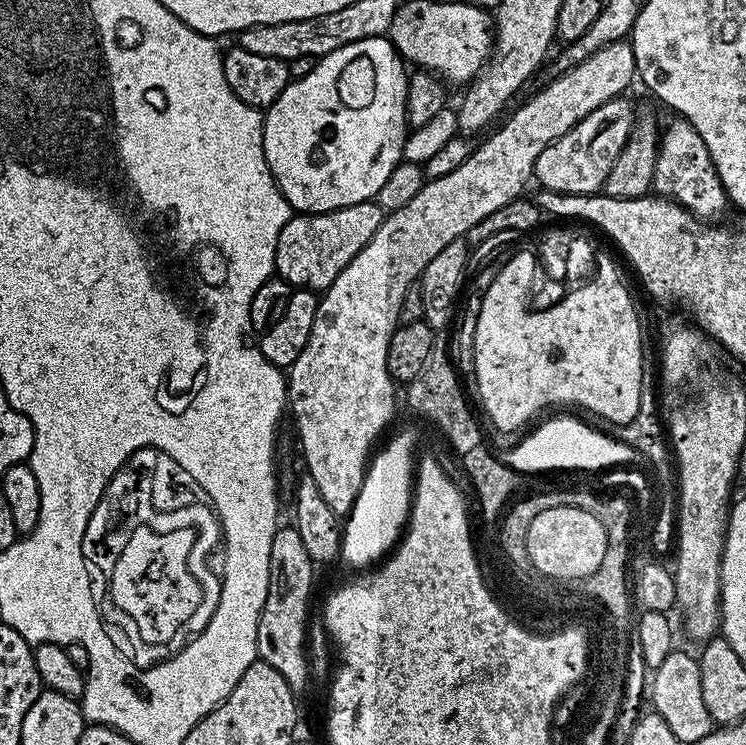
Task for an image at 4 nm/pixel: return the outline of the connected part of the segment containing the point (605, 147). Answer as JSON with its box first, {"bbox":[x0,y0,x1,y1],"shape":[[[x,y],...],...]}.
{"bbox":[535,105,632,195],"shape":[[[604,105],[598,106],[596,120],[582,118],[553,144],[546,145],[536,159],[535,183],[540,183],[538,185],[541,189],[564,192],[566,195],[599,193],[610,174],[610,166],[614,166],[615,160],[612,156],[618,158],[622,146],[632,132],[631,123],[616,124],[617,114],[615,107],[608,110]]]}

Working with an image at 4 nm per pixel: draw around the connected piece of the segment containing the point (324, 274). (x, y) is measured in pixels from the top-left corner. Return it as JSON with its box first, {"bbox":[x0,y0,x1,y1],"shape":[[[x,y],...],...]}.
{"bbox":[275,200,385,290],"shape":[[[368,200],[333,212],[289,216],[286,226],[282,226],[282,234],[278,234],[275,275],[296,290],[329,288],[334,278],[350,266],[354,254],[374,238],[385,215],[378,203]]]}

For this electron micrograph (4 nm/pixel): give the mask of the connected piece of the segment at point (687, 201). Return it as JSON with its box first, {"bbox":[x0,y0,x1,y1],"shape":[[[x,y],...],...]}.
{"bbox":[652,118,730,222],"shape":[[[672,118],[665,128],[663,125],[652,187],[655,195],[673,200],[704,222],[719,221],[719,216],[730,208],[728,194],[716,173],[710,150],[706,150],[706,142],[702,142],[702,134],[698,134],[690,122],[679,118]]]}

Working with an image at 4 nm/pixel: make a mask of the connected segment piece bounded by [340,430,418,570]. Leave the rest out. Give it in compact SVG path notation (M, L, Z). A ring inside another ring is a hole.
M402 430L380 452L378 450L369 463L363 485L359 490L359 496L355 500L355 506L345 519L341 535L341 561L344 560L354 568L360 568L356 570L365 569L375 563L374 560L382 553L382 555L385 555L399 539L402 525L407 521L411 511L411 497L414 492L412 481L414 460L412 464L412 456L417 440L418 434L416 431Z

